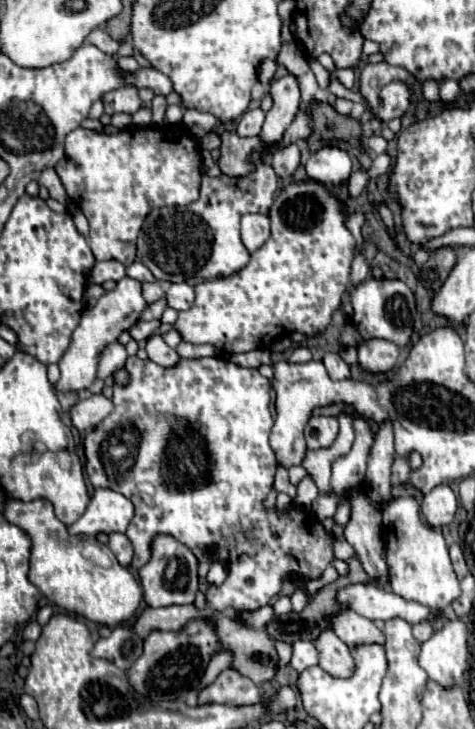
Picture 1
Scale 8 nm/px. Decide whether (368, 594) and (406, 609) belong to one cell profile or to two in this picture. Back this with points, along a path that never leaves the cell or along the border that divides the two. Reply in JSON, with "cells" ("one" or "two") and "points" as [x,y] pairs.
{"cells":"one","points":[[377,596]]}

